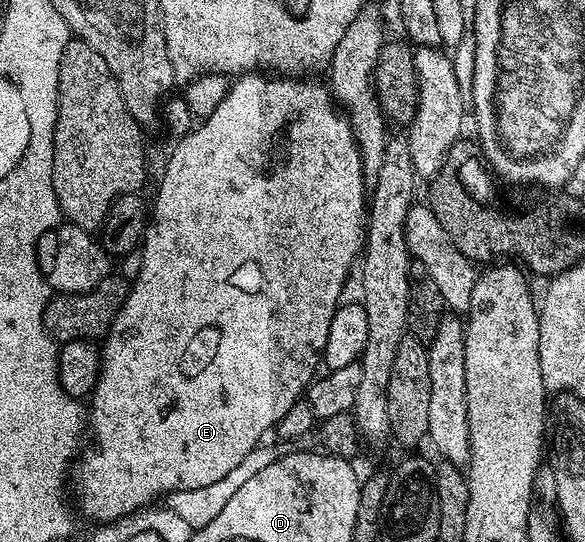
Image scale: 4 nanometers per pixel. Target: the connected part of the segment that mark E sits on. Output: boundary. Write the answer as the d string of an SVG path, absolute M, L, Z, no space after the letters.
M242 74L230 83L227 98L223 98L223 102L219 102L219 106L215 106L215 111L204 117L186 136L182 136L176 141L177 145L174 146L173 153L170 154L169 161L165 164L165 173L161 176L161 185L157 188L157 201L154 204L152 201L151 204L151 219L148 221L143 243L139 248L141 265L137 268L137 277L132 277L125 304L119 310L117 317L111 322L109 332L103 337L103 343L99 348L101 353L101 373L97 379L97 385L93 387L91 393L93 408L91 404L87 412L87 428L91 436L93 432L93 445L89 449L86 447L80 453L79 459L75 464L75 471L71 476L71 492L75 497L76 507L79 512L79 507L81 507L81 512L87 519L95 520L94 522L106 522L123 518L133 511L150 507L154 502L160 501L157 500L160 496L161 499L168 497L170 492L203 490L207 486L219 482L219 478L224 478L225 475L231 474L231 470L235 470L235 466L239 466L239 462L243 462L243 458L247 458L247 454L251 454L251 450L264 441L261 439L268 432L271 432L271 429L285 417L287 410L291 410L291 406L295 406L297 400L302 399L307 386L311 385L318 375L317 364L319 368L319 361L322 359L327 346L327 330L331 330L331 318L335 318L335 310L343 300L341 291L345 288L345 279L348 278L349 271L352 268L354 271L355 265L363 252L363 241L367 235L367 188L365 192L367 177L363 170L361 151L357 145L357 140L353 137L353 128L349 125L349 120L335 103L333 94L328 87L322 81L320 84L319 81L313 79L317 78L282 78L277 74Z

